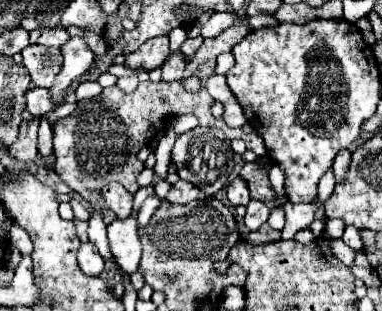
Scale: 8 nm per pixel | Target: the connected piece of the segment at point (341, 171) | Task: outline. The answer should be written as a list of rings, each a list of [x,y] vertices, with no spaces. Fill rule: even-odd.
[[[343,149],[337,154],[337,158],[333,162],[333,174],[335,174],[335,182],[337,184],[347,178],[349,166],[351,166],[351,152],[348,149]]]

